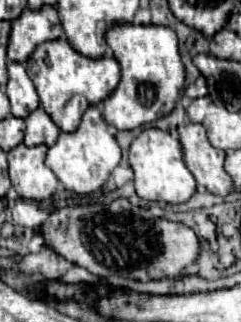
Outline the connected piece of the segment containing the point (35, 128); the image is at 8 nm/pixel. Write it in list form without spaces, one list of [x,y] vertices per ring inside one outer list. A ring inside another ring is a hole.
[[[39,106],[35,112],[31,112],[31,116],[25,120],[27,130],[25,130],[25,144],[31,146],[53,146],[57,142],[57,136],[61,134],[61,130],[55,126],[55,122],[47,116],[47,112]]]

